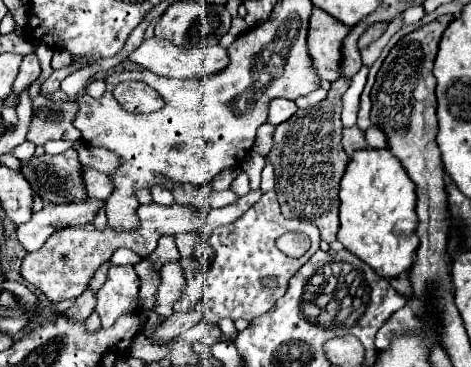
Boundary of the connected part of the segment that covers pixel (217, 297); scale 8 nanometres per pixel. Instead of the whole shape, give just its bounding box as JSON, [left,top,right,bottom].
[202,191,320,323]

